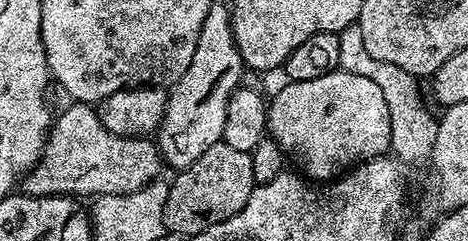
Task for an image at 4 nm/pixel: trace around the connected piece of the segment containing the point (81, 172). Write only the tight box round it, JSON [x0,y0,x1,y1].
[23,103,163,199]

